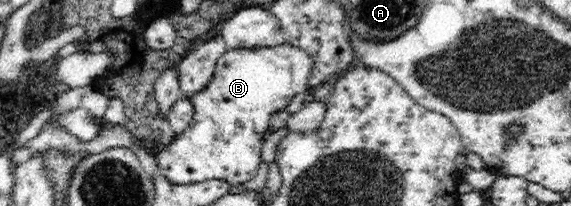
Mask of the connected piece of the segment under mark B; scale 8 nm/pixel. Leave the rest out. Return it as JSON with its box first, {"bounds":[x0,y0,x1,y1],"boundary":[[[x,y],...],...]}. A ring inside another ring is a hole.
{"bounds":[154,43,311,187],"boundary":[[[286,43],[274,48],[257,47],[228,51],[217,62],[213,79],[207,87],[187,98],[194,108],[192,123],[178,133],[175,142],[169,144],[167,149],[154,152],[161,174],[167,177],[167,181],[177,184],[215,179],[224,180],[236,187],[251,182],[262,162],[261,146],[271,130],[271,116],[285,110],[297,94],[309,91],[311,67],[311,58],[305,51]]]}

